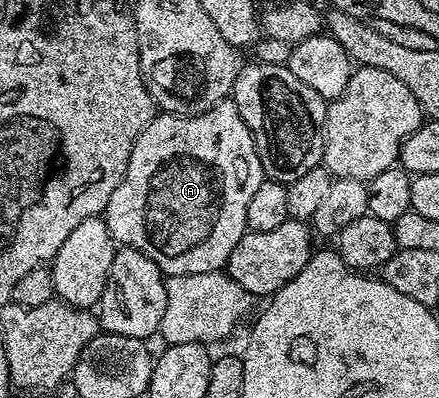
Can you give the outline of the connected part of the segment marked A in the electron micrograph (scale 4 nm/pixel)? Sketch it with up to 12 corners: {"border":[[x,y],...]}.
{"border":[[234,100],[163,113],[107,204],[164,274],[220,272],[264,179]]}

